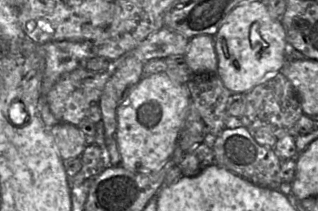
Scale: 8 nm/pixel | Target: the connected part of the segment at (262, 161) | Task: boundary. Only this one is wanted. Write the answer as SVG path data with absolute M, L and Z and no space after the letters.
M244 126L224 128L213 143L214 162L219 166L237 174L253 184L278 189L283 182L281 174L282 159L274 148L268 148L257 143Z

